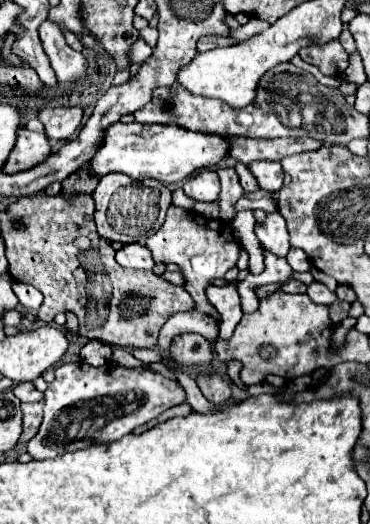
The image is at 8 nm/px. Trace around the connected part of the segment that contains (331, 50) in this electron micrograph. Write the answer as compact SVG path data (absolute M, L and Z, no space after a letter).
M340 41L326 43L324 47L308 47L308 51L300 51L300 57L306 63L316 65L324 75L336 79L340 79L348 67L348 53Z

